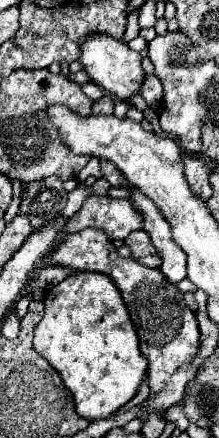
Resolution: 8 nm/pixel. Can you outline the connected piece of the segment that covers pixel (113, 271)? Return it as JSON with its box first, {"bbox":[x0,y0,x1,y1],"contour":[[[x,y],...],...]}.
{"bbox":[49,228,201,396],"contour":[[[87,228],[79,234],[67,236],[51,254],[49,264],[65,264],[73,270],[91,270],[107,274],[115,286],[121,290],[121,296],[129,308],[131,320],[135,324],[139,336],[141,354],[149,360],[145,384],[149,386],[149,396],[157,396],[169,378],[183,368],[183,364],[191,362],[197,356],[201,344],[201,332],[195,318],[195,312],[185,304],[183,294],[175,284],[167,282],[167,278],[157,270],[139,264],[133,258],[123,258],[117,254],[117,248],[99,228]]]}

